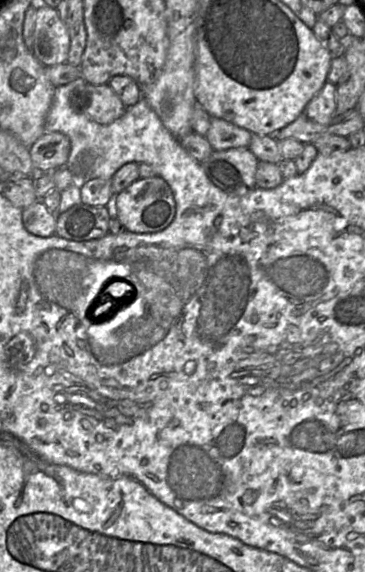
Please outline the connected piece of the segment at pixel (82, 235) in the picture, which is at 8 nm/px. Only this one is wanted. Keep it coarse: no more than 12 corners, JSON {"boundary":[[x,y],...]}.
{"boundary":[[80,203],[58,214],[55,234],[79,242],[109,233],[105,206]]}

